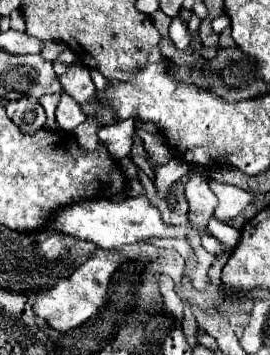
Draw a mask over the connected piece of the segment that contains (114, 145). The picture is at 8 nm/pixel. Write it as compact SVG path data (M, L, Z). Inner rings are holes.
M127 118L117 124L104 125L98 131L99 140L103 142L115 160L129 156L131 138L135 130L135 120Z

